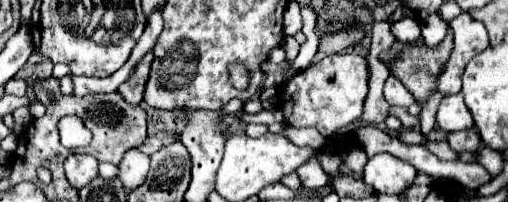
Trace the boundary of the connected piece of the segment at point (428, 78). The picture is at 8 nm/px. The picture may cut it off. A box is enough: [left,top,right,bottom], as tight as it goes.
[393,30,453,106]

